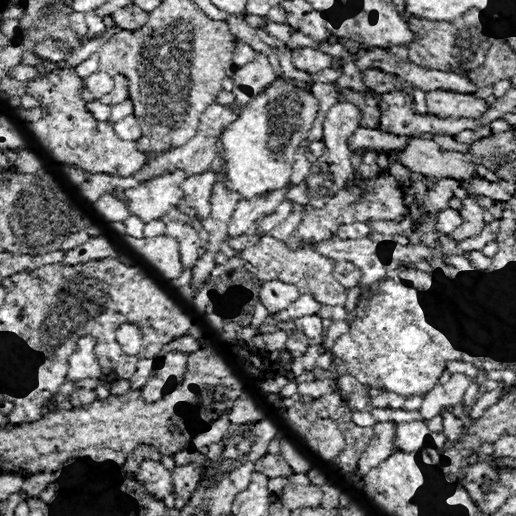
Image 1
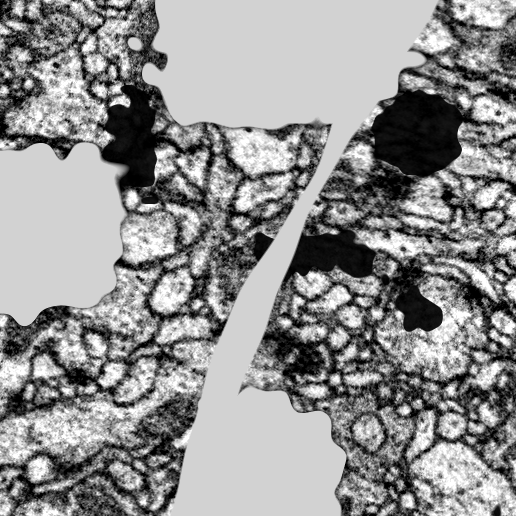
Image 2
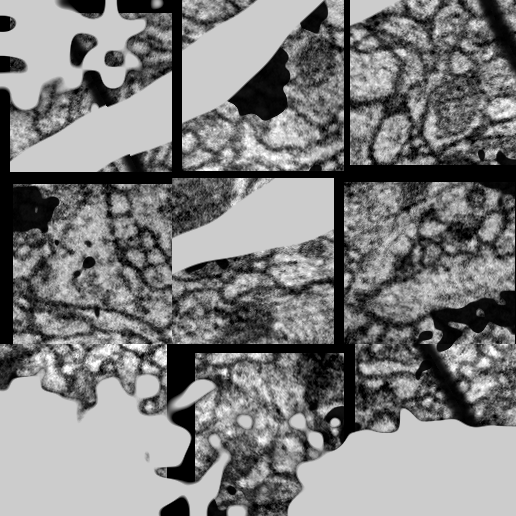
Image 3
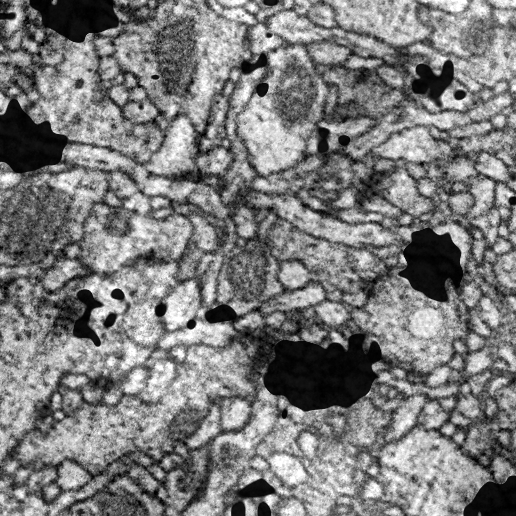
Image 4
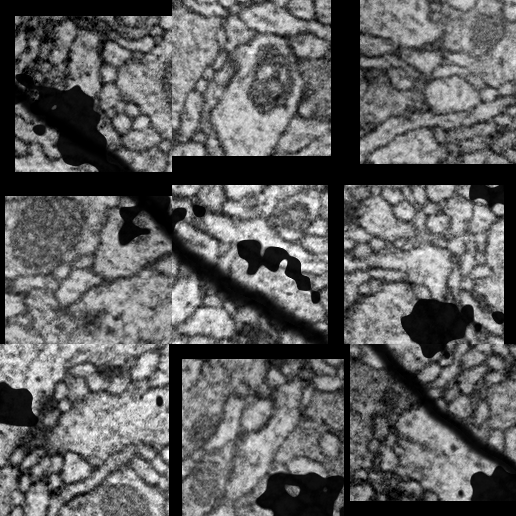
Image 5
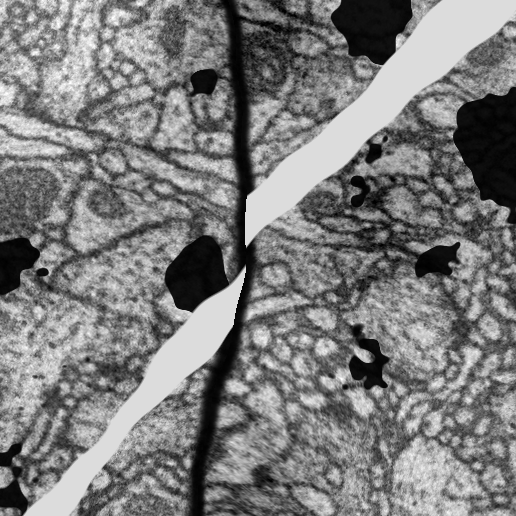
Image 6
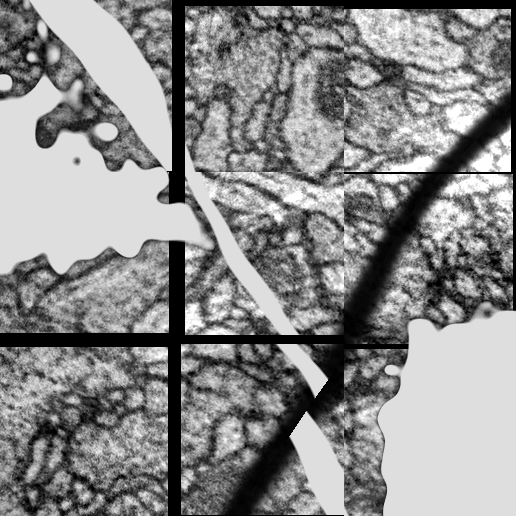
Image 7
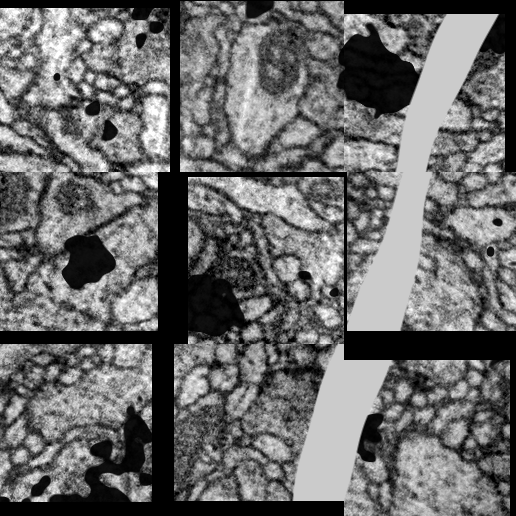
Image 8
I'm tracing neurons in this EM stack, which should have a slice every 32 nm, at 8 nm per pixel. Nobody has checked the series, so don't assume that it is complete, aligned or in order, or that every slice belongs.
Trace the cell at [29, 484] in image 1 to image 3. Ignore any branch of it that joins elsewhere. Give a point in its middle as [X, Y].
[395, 336]

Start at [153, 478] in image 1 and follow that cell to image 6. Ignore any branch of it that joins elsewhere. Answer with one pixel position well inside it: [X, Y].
[168, 479]

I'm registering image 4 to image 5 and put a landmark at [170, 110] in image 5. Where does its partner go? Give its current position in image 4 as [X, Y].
[167, 82]

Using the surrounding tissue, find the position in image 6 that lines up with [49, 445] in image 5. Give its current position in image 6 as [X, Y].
[54, 442]

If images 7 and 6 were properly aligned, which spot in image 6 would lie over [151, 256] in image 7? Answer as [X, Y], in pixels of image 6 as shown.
[158, 238]

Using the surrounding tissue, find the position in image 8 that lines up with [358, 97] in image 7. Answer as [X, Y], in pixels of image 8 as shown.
[315, 69]

